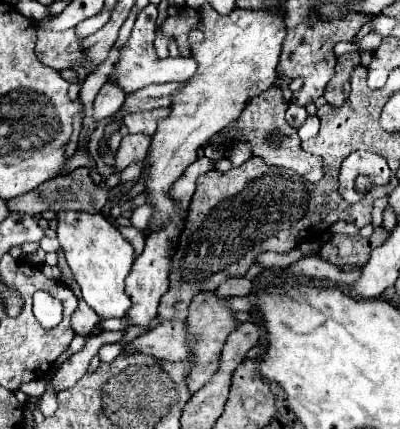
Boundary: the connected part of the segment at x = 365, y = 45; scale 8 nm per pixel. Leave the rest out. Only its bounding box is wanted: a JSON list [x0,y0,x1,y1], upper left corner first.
[359,32,382,53]

